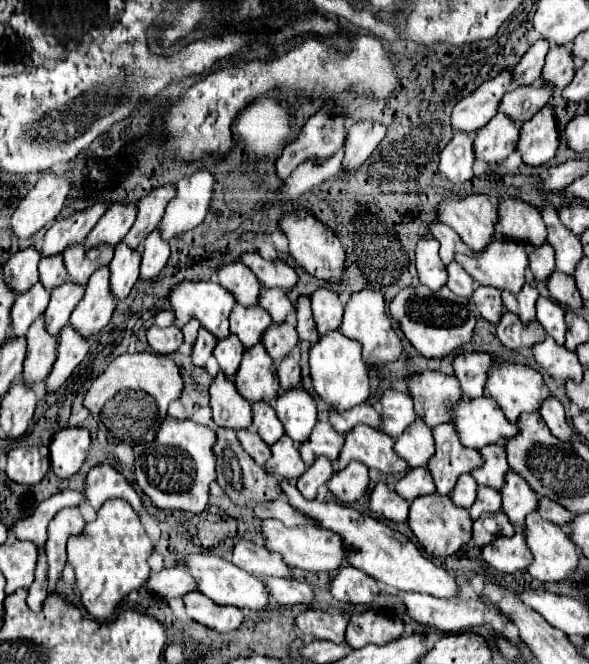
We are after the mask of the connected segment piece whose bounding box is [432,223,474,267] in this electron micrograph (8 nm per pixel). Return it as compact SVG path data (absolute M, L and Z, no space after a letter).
M432 223L432 235L440 241L442 245L442 263L448 267L454 261L456 253L466 253L466 255L474 255L464 243L462 239L444 223Z

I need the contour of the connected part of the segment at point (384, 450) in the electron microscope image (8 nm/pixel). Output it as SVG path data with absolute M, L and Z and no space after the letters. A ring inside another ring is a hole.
M358 425L346 435L346 443L338 457L338 467L344 469L350 461L360 461L370 469L392 475L408 471L408 463L394 451L394 439L366 425Z

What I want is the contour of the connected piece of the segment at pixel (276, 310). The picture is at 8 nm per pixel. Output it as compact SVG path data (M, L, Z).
M262 289L260 307L264 307L272 315L274 323L284 323L286 317L294 311L294 305L280 289Z

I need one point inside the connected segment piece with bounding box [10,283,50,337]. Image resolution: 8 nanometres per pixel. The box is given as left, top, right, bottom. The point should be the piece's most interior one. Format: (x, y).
(27, 308)

